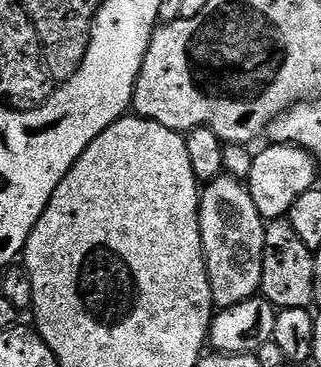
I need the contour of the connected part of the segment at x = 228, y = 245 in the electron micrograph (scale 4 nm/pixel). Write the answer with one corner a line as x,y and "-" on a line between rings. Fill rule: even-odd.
219,176
209,181
203,187
200,195
200,231
202,232
202,248
204,249
204,259
208,265
208,279
210,280
210,288
212,289
212,300
217,307
233,306
234,304
242,304
244,300
250,300
260,294
260,285
262,284
262,260
264,259
264,245
266,244
266,236
264,235
264,227
266,220
258,212
258,208
254,208
254,200
250,196
247,185
241,179
229,176

